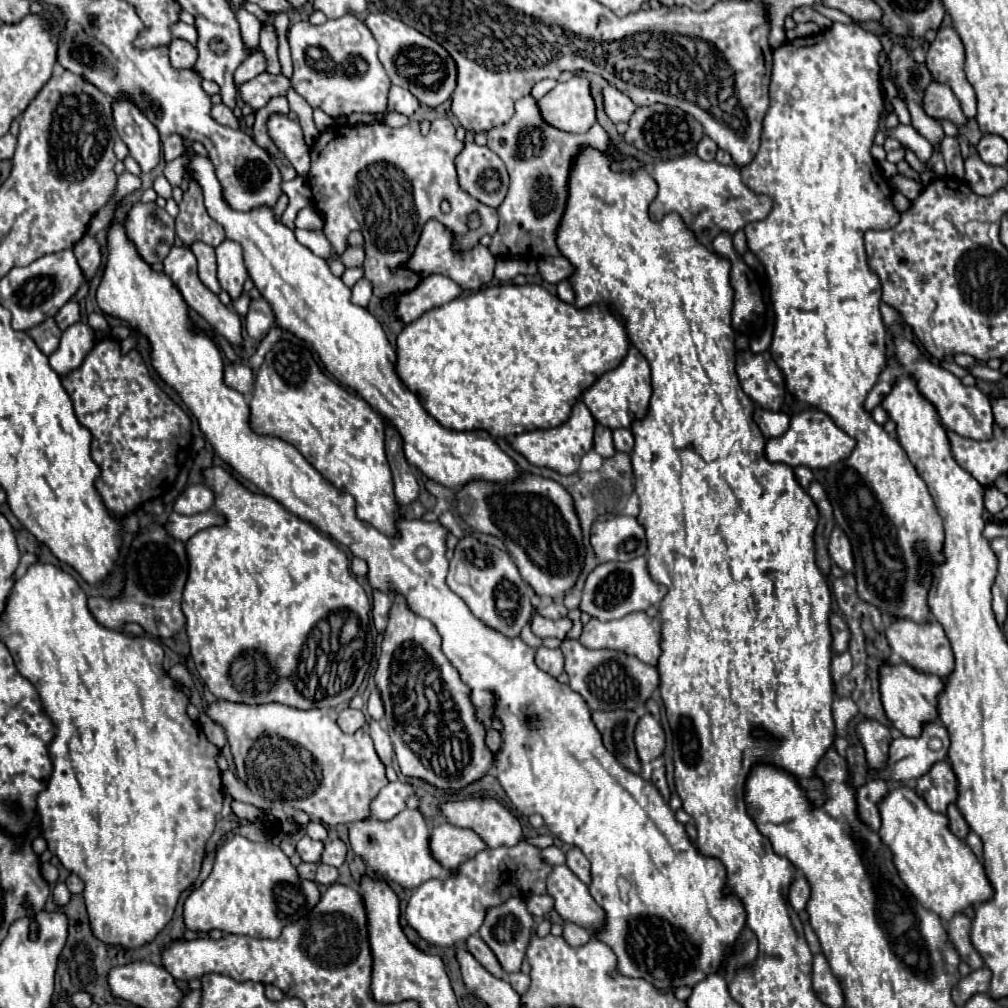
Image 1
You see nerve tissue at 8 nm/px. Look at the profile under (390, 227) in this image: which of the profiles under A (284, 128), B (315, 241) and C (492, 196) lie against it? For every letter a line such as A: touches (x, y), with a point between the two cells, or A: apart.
A: touches (310, 162)
B: touches (327, 239)
C: touches (463, 188)

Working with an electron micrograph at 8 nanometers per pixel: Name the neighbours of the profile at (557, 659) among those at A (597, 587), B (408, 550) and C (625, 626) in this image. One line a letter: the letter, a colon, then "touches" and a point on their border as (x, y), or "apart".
A: apart
B: touches (542, 668)
C: apart

